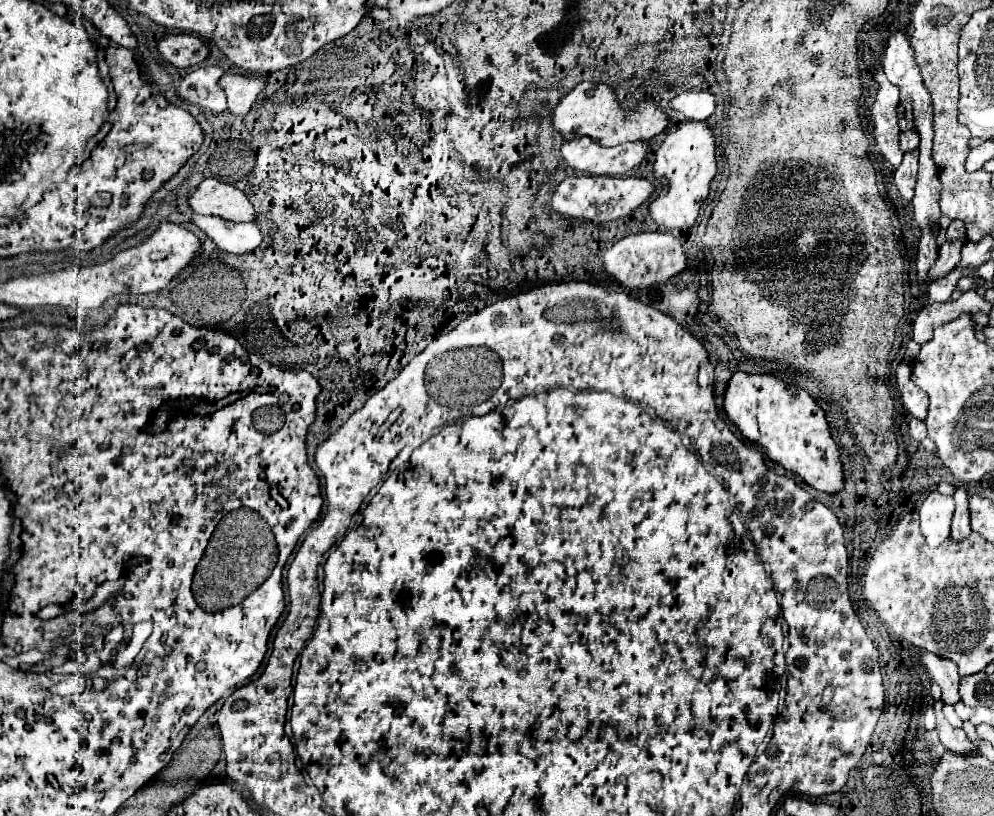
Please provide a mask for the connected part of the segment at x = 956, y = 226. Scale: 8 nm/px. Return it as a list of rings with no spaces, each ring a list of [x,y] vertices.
[[[950,221],[950,227],[946,229],[946,237],[952,239],[966,239],[966,229],[962,221]]]

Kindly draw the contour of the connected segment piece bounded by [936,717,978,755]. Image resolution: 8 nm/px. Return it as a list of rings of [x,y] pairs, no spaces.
[[[938,717],[936,731],[938,731],[940,743],[956,755],[974,755],[978,751],[978,745],[974,741],[970,741],[962,729],[952,727],[944,717]]]

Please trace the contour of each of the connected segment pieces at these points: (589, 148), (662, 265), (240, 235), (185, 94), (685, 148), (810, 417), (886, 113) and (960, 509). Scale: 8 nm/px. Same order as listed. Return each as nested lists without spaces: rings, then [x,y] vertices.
[[[588,137],[566,141],[560,149],[564,161],[586,175],[622,175],[638,167],[650,153],[650,141],[622,143],[616,147],[602,147]]]
[[[636,233],[616,241],[612,247],[602,251],[606,273],[610,273],[620,285],[630,289],[650,287],[654,283],[664,283],[686,269],[686,253],[678,239],[670,233]]]
[[[192,213],[194,225],[198,225],[218,247],[232,255],[244,255],[254,251],[262,243],[262,231],[256,223],[232,223],[220,217],[200,217]]]
[[[198,67],[190,71],[180,83],[180,97],[212,113],[226,111],[226,93],[218,85],[222,75],[222,67]]]
[[[704,121],[680,123],[674,133],[668,133],[664,143],[656,151],[654,175],[662,183],[660,195],[650,203],[652,219],[668,229],[692,227],[702,201],[710,193],[710,183],[716,177],[716,139]]]
[[[734,373],[724,395],[724,411],[746,439],[760,445],[786,471],[802,477],[806,485],[828,495],[844,489],[838,445],[830,435],[822,407],[806,391],[794,389],[774,375]]]
[[[876,67],[874,73],[878,85],[878,95],[872,103],[872,125],[873,135],[882,151],[882,155],[894,165],[898,167],[902,163],[904,151],[900,149],[900,129],[898,125],[897,107],[900,103],[899,89],[896,85],[888,83],[882,67]]]
[[[960,487],[954,493],[954,501],[956,501],[956,511],[954,511],[954,519],[952,519],[952,539],[964,539],[966,535],[970,535],[970,509],[968,509],[968,493]]]

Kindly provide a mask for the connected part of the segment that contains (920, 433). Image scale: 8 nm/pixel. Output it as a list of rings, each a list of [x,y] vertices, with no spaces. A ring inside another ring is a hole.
[[[912,419],[912,421],[910,421],[910,427],[908,427],[908,433],[910,433],[910,437],[912,437],[914,441],[922,441],[922,439],[926,437],[926,425],[924,425],[924,421]]]

